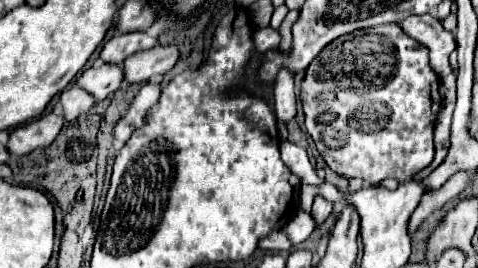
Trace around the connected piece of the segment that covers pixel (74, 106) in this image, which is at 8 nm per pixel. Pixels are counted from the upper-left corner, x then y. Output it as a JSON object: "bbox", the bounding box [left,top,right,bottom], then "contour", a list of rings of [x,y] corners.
{"bbox":[60,84,94,122],"contour":[[[76,84],[66,88],[62,94],[60,94],[60,104],[62,104],[62,112],[64,112],[64,120],[66,122],[72,122],[76,120],[80,114],[88,112],[92,106],[94,106],[94,98],[84,92],[82,88],[78,88]]]}

